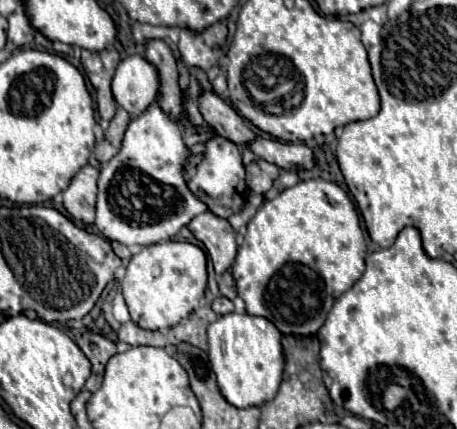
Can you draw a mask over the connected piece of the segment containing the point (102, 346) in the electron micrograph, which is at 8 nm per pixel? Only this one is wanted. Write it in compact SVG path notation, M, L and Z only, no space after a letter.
M81 330L77 346L81 348L81 352L87 356L87 360L93 366L85 388L89 392L97 392L97 388L101 388L101 384L103 384L105 366L107 366L109 358L115 354L115 342L105 338L105 336L101 336L101 334L97 334L97 332Z

